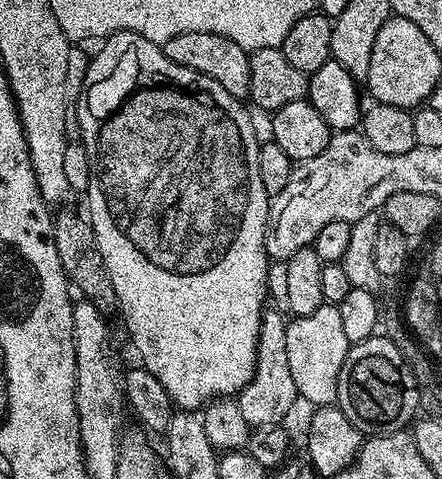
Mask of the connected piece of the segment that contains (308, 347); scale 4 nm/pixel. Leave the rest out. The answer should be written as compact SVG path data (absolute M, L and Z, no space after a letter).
M330 304L321 305L315 312L310 312L308 315L301 315L299 317L292 317L287 324L287 331L285 332L285 353L289 355L289 373L293 375L293 384L297 384L297 392L302 401L312 402L312 407L318 408L321 406L334 406L339 400L339 373L345 364L345 356L350 352L353 343L345 336L343 321L341 320L341 312L338 306Z

